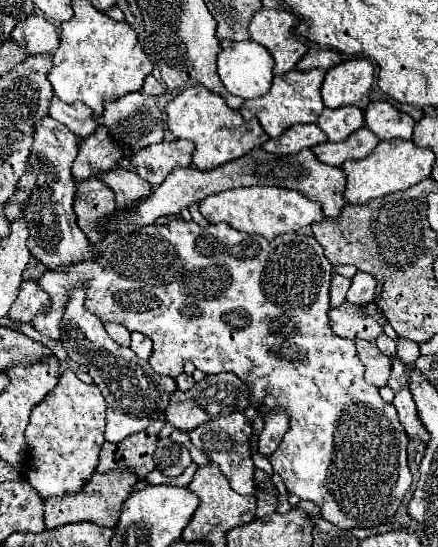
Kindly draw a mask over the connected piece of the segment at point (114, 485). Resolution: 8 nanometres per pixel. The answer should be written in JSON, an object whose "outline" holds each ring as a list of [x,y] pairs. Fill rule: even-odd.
{"outline":[[[112,470],[106,474],[96,474],[92,480],[82,488],[76,496],[64,496],[64,498],[50,498],[44,502],[44,522],[46,528],[58,528],[70,522],[94,522],[100,526],[114,528],[118,522],[118,516],[122,512],[124,500],[132,494],[132,486],[138,482],[138,476],[132,470]]]}

